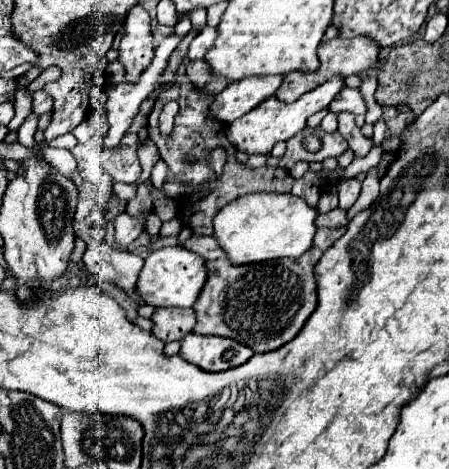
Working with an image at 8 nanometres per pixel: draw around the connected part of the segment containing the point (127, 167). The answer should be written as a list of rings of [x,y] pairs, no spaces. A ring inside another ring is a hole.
[[[119,145],[119,149],[113,152],[114,155],[103,157],[102,166],[111,173],[113,181],[137,185],[141,175],[141,165],[137,159],[137,145]]]

